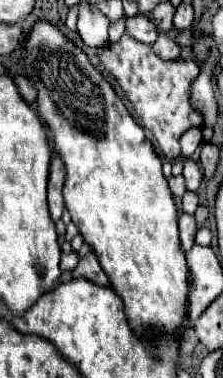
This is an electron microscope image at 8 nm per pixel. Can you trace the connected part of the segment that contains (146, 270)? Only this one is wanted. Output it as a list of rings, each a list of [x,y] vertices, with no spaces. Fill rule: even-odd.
[[[39,18],[35,20],[31,32],[27,34],[25,42],[23,42],[23,68],[25,68],[25,74],[29,78],[29,82],[35,86],[37,90],[37,108],[39,108],[39,116],[41,120],[45,122],[45,128],[49,132],[49,136],[53,138],[53,144],[55,144],[55,152],[61,156],[63,164],[65,164],[65,170],[67,170],[67,176],[65,176],[65,186],[63,186],[63,196],[65,196],[65,206],[75,222],[75,226],[79,228],[79,232],[83,234],[85,242],[93,248],[93,252],[97,254],[109,282],[111,282],[111,288],[123,298],[125,302],[125,314],[127,314],[127,320],[131,322],[131,328],[137,330],[137,332],[143,332],[145,328],[163,328],[165,332],[173,332],[173,334],[179,334],[177,328],[185,322],[185,304],[187,304],[187,288],[189,288],[189,280],[187,280],[187,262],[185,262],[185,254],[179,246],[179,232],[177,232],[177,208],[175,208],[175,202],[173,202],[173,196],[171,196],[171,190],[167,186],[167,180],[161,172],[161,160],[153,148],[153,144],[149,142],[147,144],[147,136],[143,132],[143,128],[133,120],[133,116],[127,112],[123,100],[117,96],[117,92],[113,90],[113,86],[107,82],[107,78],[91,64],[91,60],[87,58],[87,54],[77,48],[57,26],[53,26],[51,22]]]

